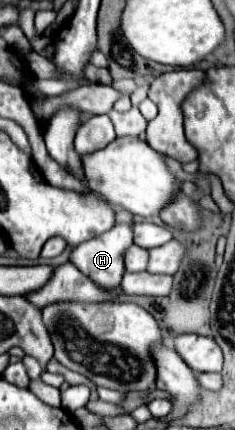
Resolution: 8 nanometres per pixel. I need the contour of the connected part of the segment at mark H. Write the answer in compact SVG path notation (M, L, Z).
M115 225L111 231L81 243L71 253L71 263L99 287L119 287L125 273L123 251L133 245L131 225Z

